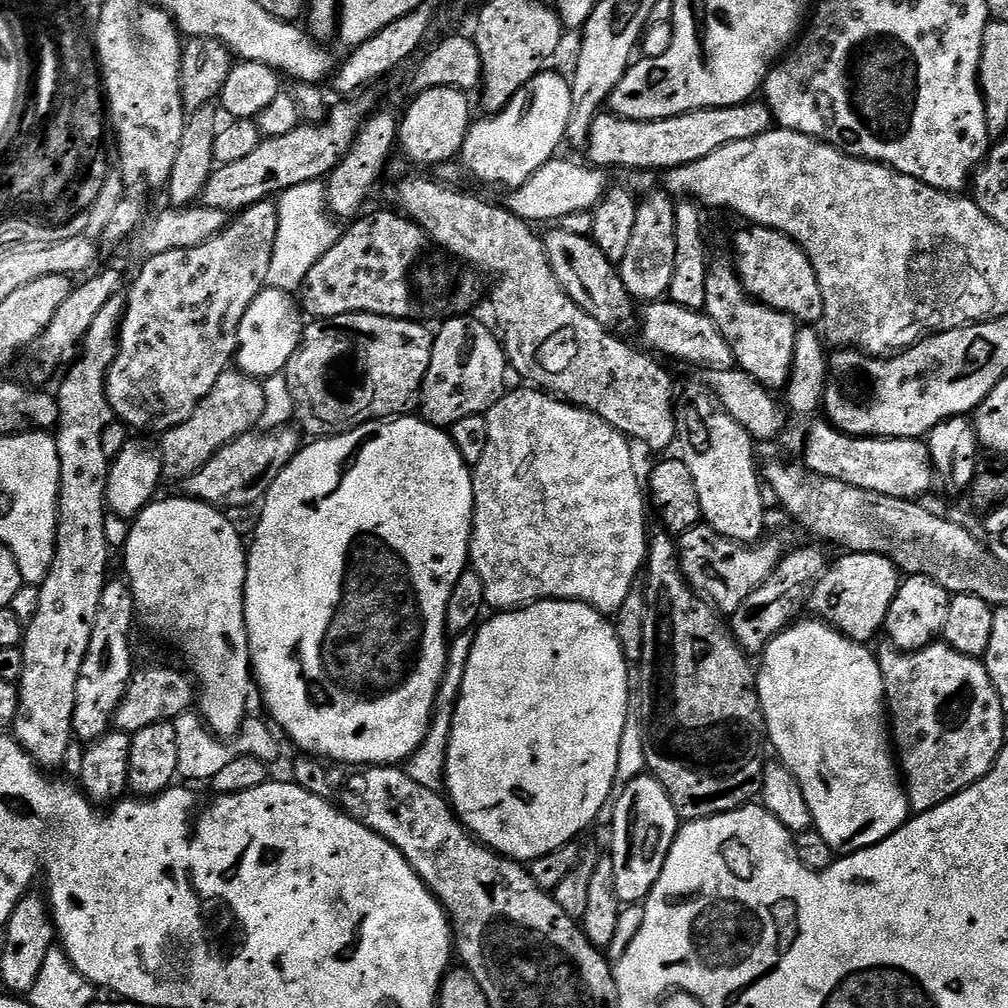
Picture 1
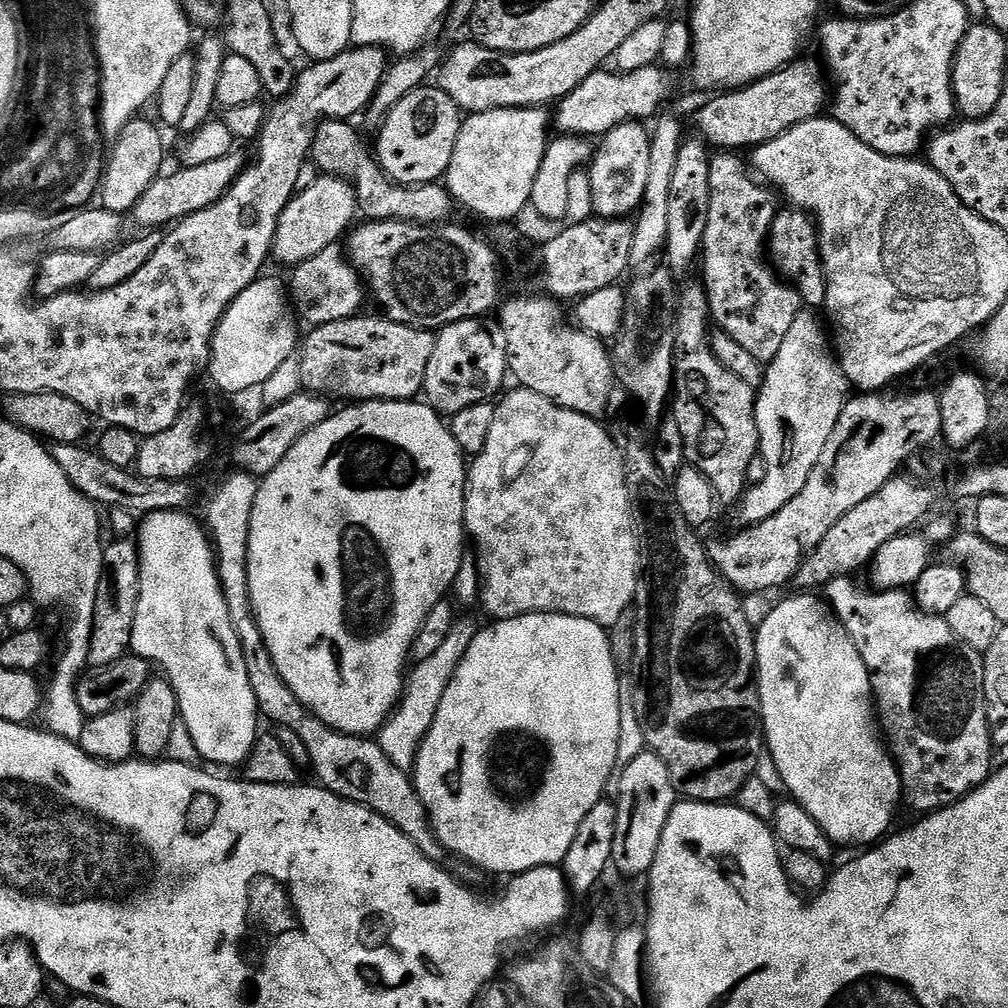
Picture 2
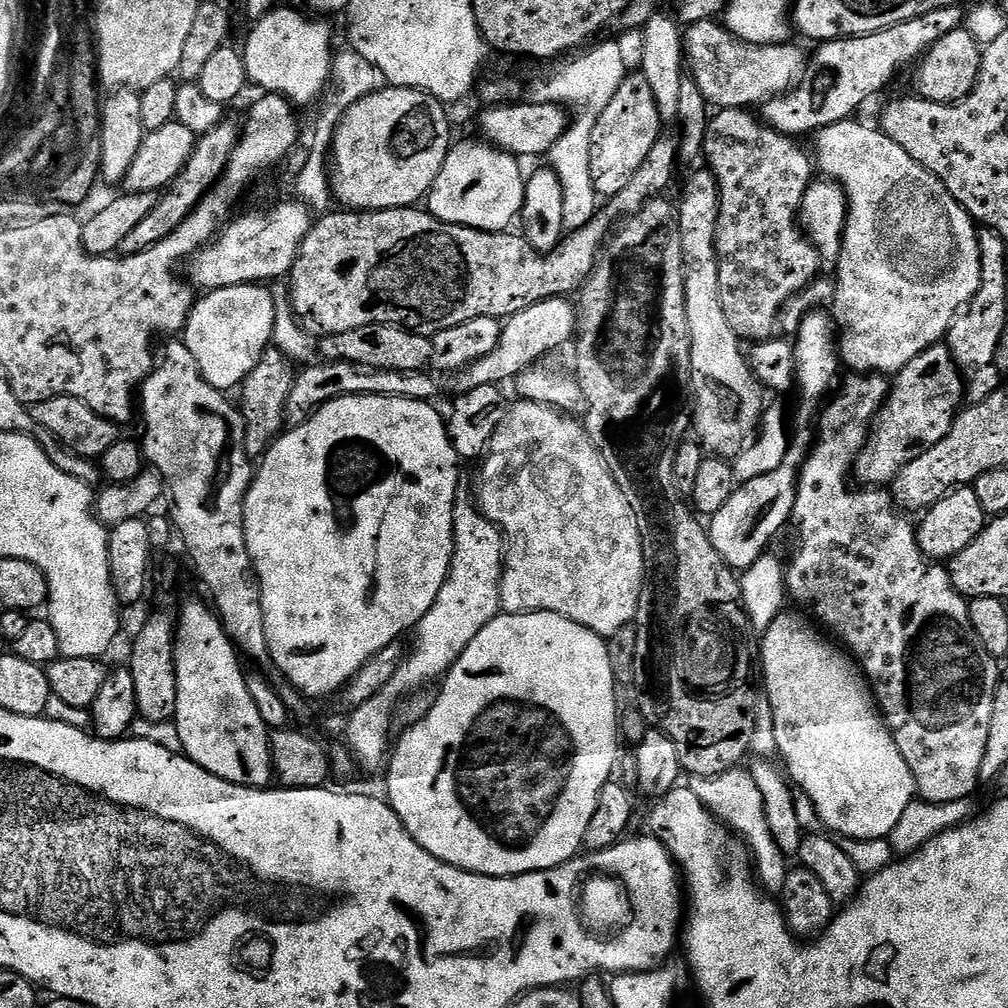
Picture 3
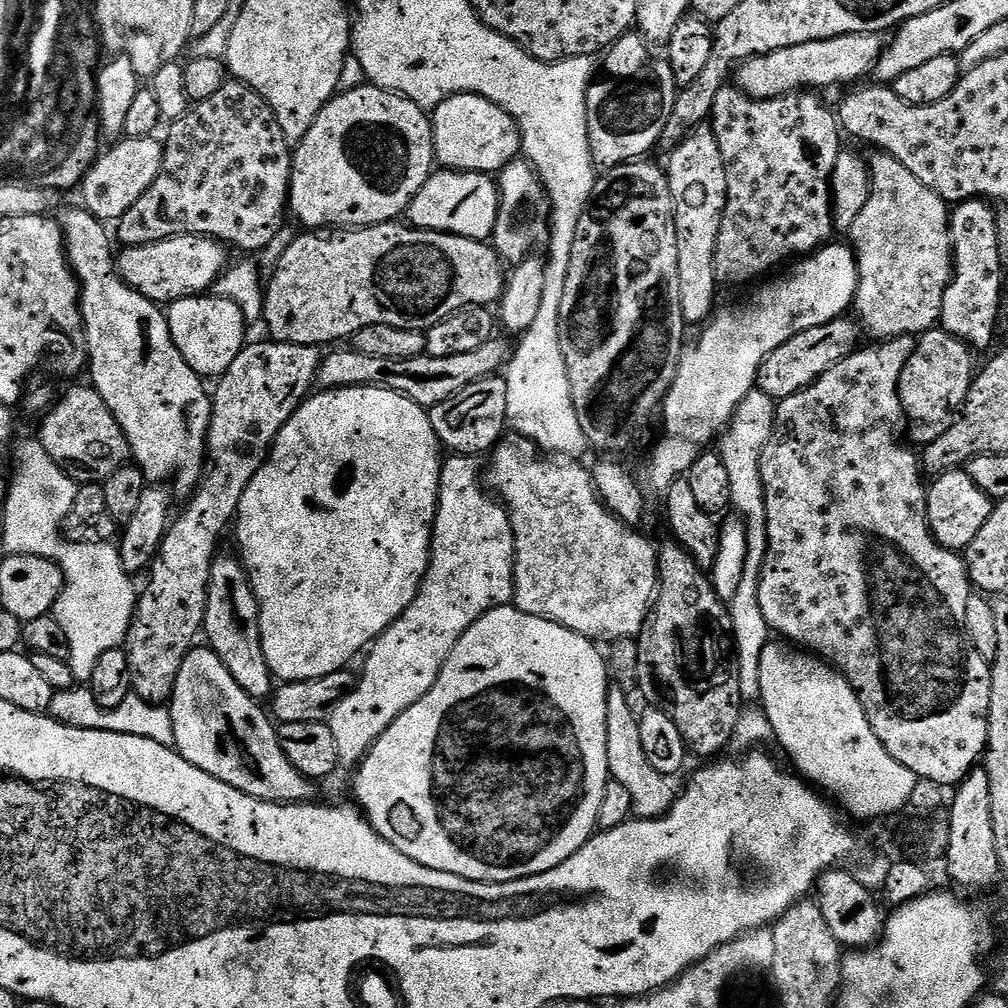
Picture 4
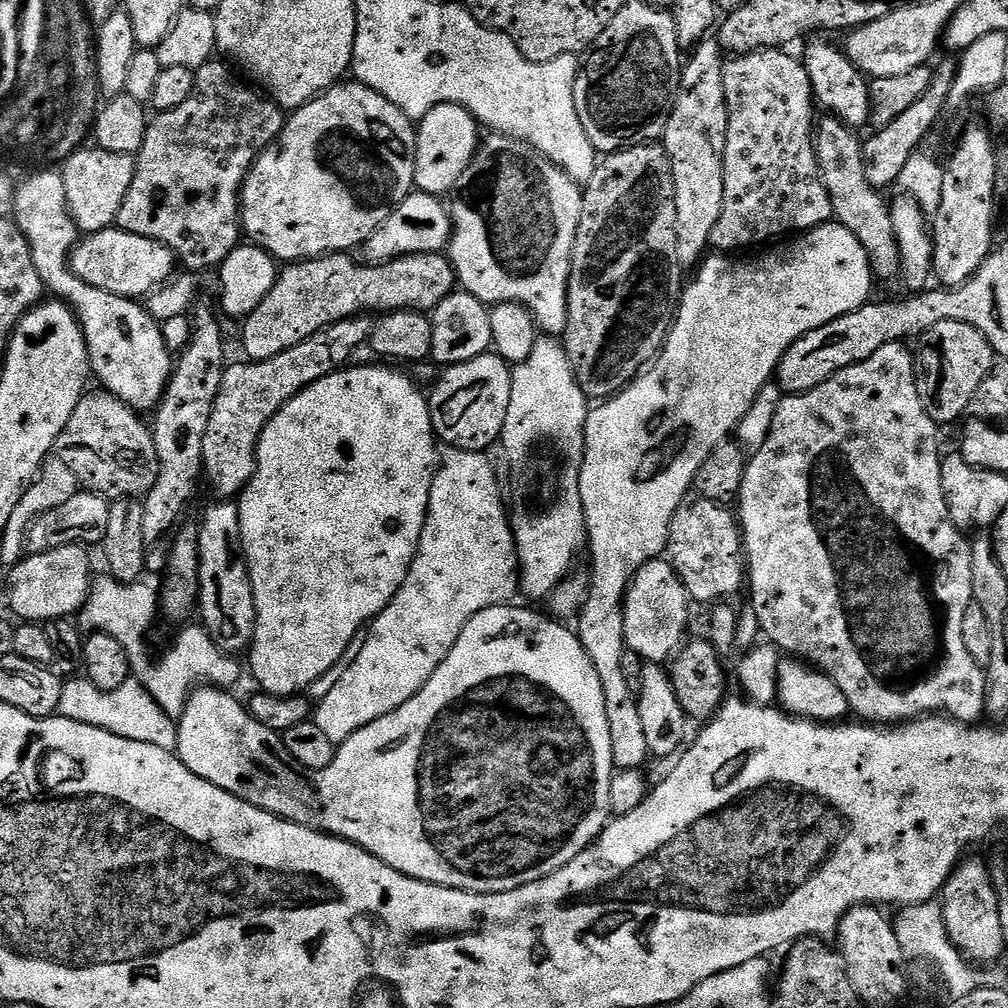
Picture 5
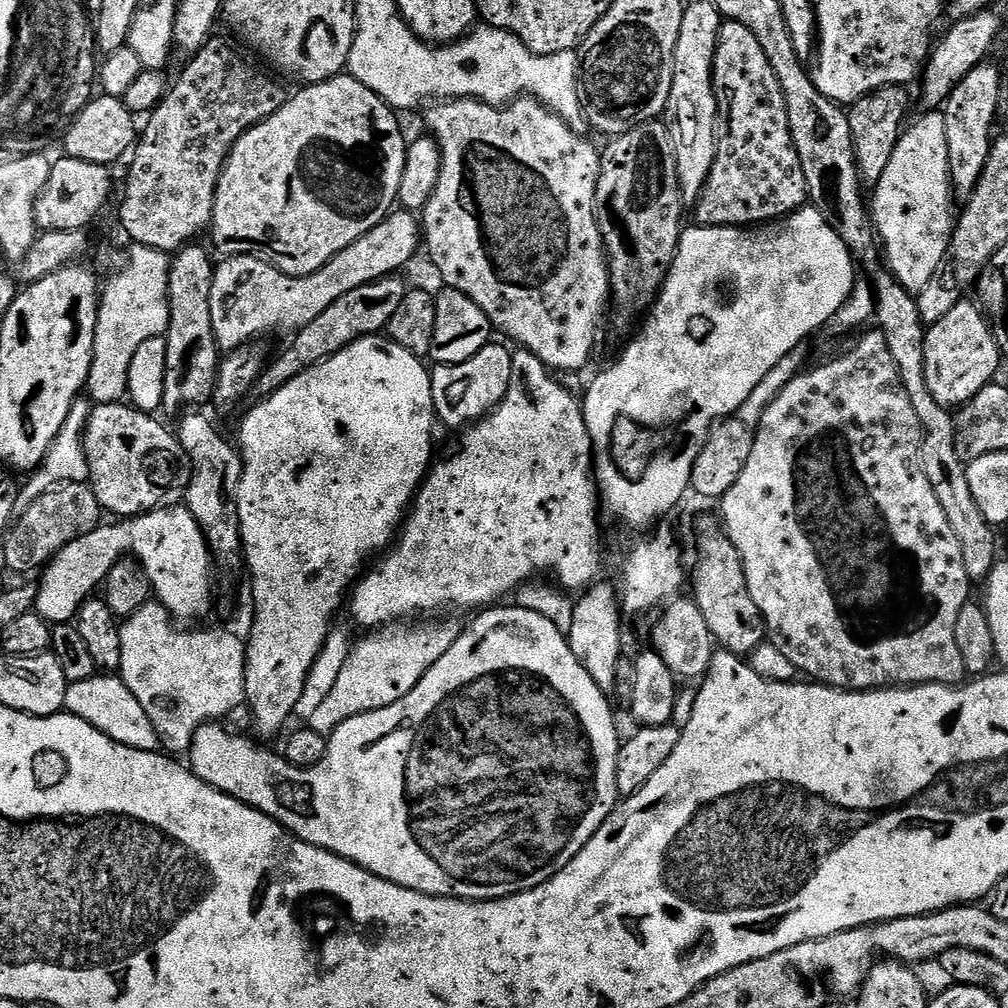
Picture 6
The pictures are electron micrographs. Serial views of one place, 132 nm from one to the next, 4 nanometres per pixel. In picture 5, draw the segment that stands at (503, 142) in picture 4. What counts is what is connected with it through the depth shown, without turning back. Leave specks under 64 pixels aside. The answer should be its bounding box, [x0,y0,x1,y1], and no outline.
[414,104,482,198]

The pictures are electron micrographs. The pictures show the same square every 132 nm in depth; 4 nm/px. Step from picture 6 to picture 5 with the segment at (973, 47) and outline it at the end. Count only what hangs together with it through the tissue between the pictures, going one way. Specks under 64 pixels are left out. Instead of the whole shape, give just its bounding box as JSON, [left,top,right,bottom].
[863,59,957,190]

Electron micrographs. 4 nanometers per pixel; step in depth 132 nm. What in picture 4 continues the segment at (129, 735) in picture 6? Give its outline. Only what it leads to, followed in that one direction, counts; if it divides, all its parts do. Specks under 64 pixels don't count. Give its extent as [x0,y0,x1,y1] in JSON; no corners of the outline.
[47,686,176,749]

